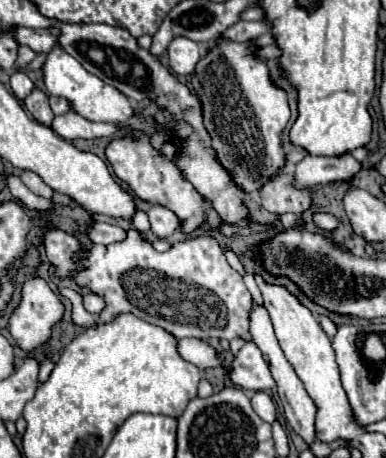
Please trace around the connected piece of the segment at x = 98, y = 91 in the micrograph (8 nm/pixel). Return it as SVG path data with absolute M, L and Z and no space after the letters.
M54 45L54 49L46 55L46 61L42 65L42 77L44 77L44 85L46 91L56 95L56 97L64 97L70 107L82 115L88 121L114 121L118 123L122 129L132 129L132 131L142 131L148 133L152 139L152 145L156 149L160 149L160 145L168 139L168 133L162 129L154 129L154 121L152 119L140 119L134 111L132 105L128 101L126 95L122 95L116 87L110 87L108 83L102 83L102 79L98 79L96 75L92 75L90 71L86 71L72 55L68 55L66 51L62 51L60 45Z

